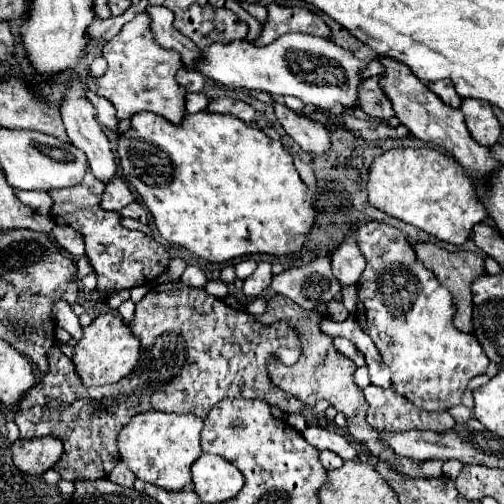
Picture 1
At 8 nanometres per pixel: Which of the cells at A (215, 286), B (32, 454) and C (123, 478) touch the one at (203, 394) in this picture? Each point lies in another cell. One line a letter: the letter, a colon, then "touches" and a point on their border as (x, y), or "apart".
A: touches (212, 294)
B: touches (52, 436)
C: touches (113, 468)

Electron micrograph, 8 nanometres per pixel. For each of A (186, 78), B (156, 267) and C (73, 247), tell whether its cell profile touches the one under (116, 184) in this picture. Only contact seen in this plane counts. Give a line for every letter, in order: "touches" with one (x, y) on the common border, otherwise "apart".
A: apart
B: touches (105, 208)
C: apart

